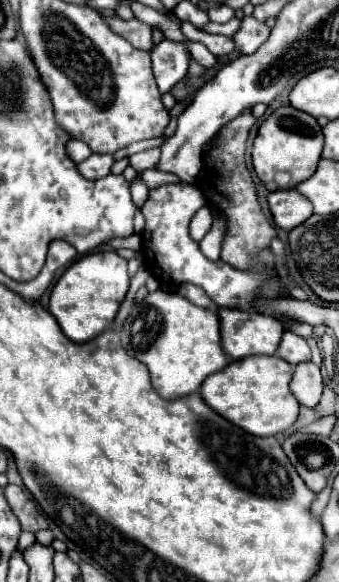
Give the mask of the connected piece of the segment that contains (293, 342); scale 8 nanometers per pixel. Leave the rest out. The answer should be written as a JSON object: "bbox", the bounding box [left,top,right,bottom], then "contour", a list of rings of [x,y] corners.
{"bbox":[277,331,311,365],"contour":[[[285,331],[281,345],[277,349],[277,355],[281,359],[285,359],[289,365],[297,365],[297,363],[311,359],[311,349],[309,349],[309,343],[303,337],[299,337],[291,331]]]}

